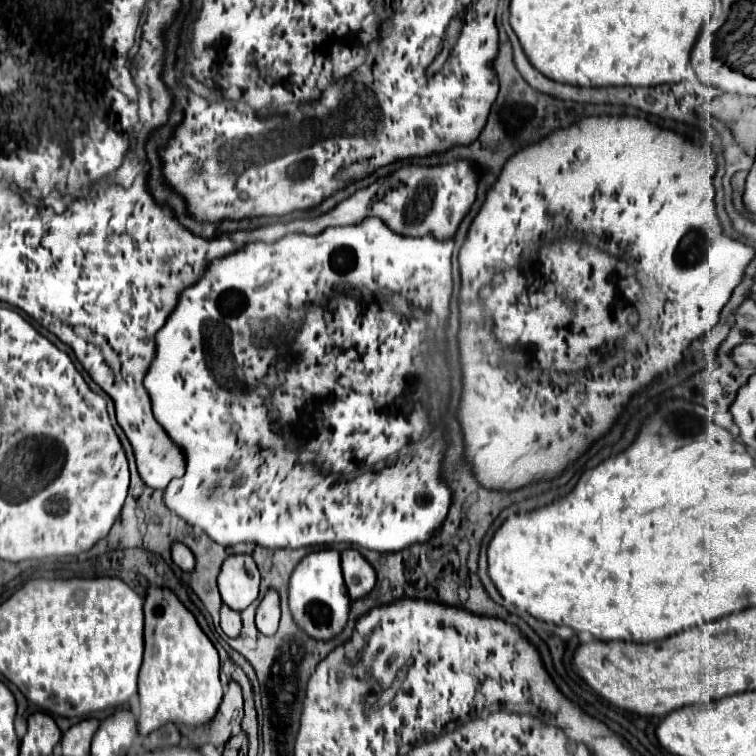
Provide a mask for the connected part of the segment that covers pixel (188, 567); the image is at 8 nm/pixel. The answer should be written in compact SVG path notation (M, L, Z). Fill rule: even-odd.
M173 542L171 544L171 556L173 556L173 562L181 570L185 570L185 572L191 572L193 570L193 554L189 552L189 548L185 548L185 544Z

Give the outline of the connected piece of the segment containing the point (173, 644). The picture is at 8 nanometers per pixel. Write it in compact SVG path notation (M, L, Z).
M147 586L143 598L143 612L145 612L145 656L143 666L139 670L139 736L145 738L149 732L157 730L165 722L187 724L187 726L201 726L213 718L217 712L223 696L223 688L219 682L219 654L207 634L199 628L195 616L177 600L175 592L169 588Z

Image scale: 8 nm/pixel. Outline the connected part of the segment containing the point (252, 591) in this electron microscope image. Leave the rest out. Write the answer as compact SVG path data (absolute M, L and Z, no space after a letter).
M231 554L221 564L217 586L223 602L241 612L259 596L259 570L249 554Z

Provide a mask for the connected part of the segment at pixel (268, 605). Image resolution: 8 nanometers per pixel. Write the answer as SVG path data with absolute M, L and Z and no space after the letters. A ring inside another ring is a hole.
M269 588L265 592L265 596L261 598L261 602L257 606L257 614L255 614L255 624L257 624L259 632L263 632L267 636L277 632L277 626L279 626L279 594L277 594L277 590Z

